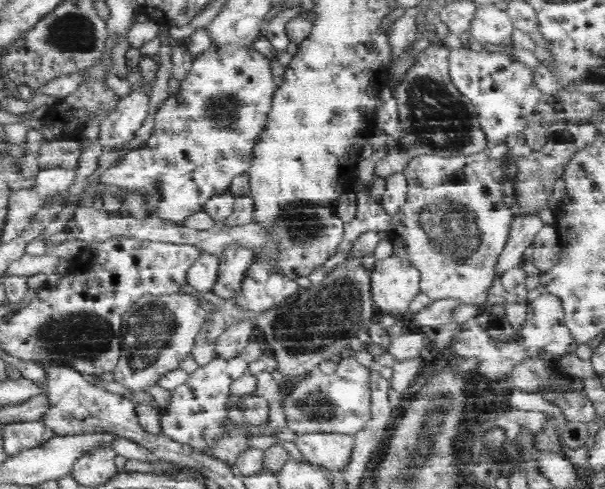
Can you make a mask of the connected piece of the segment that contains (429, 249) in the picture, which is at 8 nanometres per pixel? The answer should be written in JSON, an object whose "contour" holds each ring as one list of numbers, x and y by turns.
{"contour":[[483,149,483,152,473,153,473,162,445,162,445,156,437,155,437,153,425,153,414,156,405,165,403,171,408,183,407,199,401,205,399,212,391,217,389,228,386,231,388,234,387,239,392,244,392,256,400,257,401,260,408,260,420,272,421,292,424,292,431,300,458,298,465,304,479,305,481,307,487,300,486,290,499,275,497,274,497,262,499,262,499,255,503,252,509,238,514,219,514,214,511,212,511,209,507,207,505,198,503,198,503,184,499,182,499,177,495,178,495,170,499,170,500,175,505,174,505,172,501,172,501,168,505,168,507,164,508,160,505,162,505,156,501,156,501,158,491,158,491,156,489,156,489,150]]}

